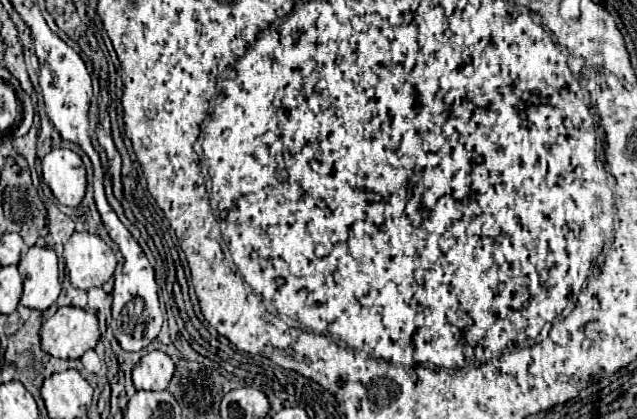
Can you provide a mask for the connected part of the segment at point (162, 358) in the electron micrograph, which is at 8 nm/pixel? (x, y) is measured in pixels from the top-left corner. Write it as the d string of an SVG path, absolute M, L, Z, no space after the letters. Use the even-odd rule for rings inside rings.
M151 351L133 367L133 385L137 391L163 391L169 385L173 371L175 365L167 353Z

